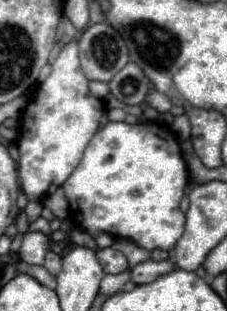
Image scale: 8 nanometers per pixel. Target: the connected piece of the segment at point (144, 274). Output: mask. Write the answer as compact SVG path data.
M147 260L147 262L137 264L137 266L131 270L131 280L133 280L135 284L147 284L147 282L155 280L155 278L161 276L161 274L171 272L173 268L175 268L175 266L173 266L169 260L163 260L163 262Z

